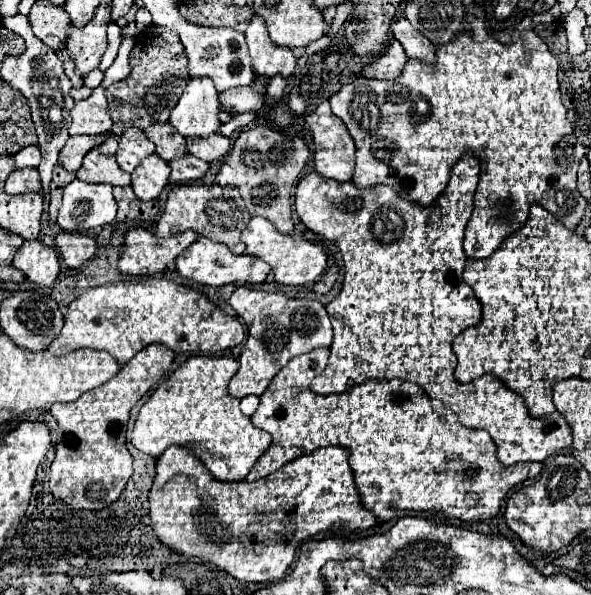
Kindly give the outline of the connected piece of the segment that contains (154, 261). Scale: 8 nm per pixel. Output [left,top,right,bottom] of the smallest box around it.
[117,228,197,276]

